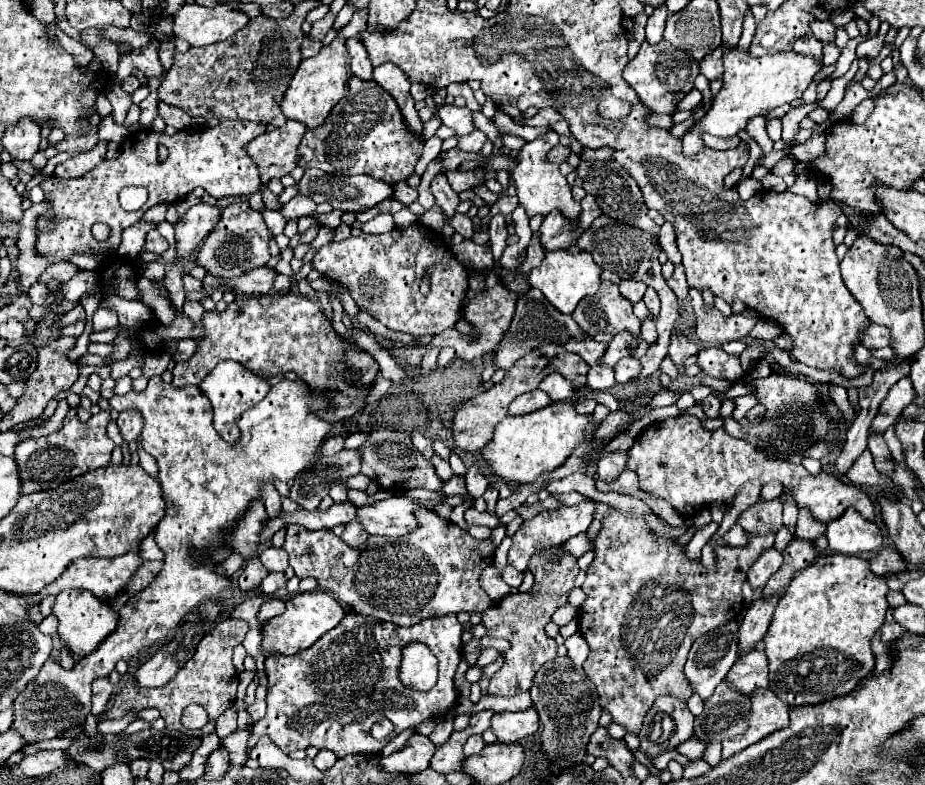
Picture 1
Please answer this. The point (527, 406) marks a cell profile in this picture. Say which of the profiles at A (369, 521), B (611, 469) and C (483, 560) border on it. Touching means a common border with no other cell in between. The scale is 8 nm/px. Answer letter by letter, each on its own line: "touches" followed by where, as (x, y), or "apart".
A: apart
B: apart
C: apart

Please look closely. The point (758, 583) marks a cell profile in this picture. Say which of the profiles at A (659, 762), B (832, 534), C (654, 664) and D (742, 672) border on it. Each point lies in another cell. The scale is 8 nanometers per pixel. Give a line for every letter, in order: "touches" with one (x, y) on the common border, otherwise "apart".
A: apart
B: apart
C: touches (754, 561)
D: apart

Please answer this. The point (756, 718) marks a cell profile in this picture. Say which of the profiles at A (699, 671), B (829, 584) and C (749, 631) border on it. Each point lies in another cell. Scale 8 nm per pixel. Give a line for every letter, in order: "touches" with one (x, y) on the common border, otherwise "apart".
A: apart
B: touches (779, 697)
C: apart

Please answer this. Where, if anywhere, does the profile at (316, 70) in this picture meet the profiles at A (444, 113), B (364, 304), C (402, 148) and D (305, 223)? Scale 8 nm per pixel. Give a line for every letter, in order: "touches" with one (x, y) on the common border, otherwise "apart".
A: apart
B: apart
C: touches (333, 106)
D: apart

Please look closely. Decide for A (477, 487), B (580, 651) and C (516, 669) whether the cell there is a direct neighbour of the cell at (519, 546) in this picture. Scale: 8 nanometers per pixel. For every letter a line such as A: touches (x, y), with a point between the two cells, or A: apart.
A: apart
B: apart
C: touches (540, 549)

